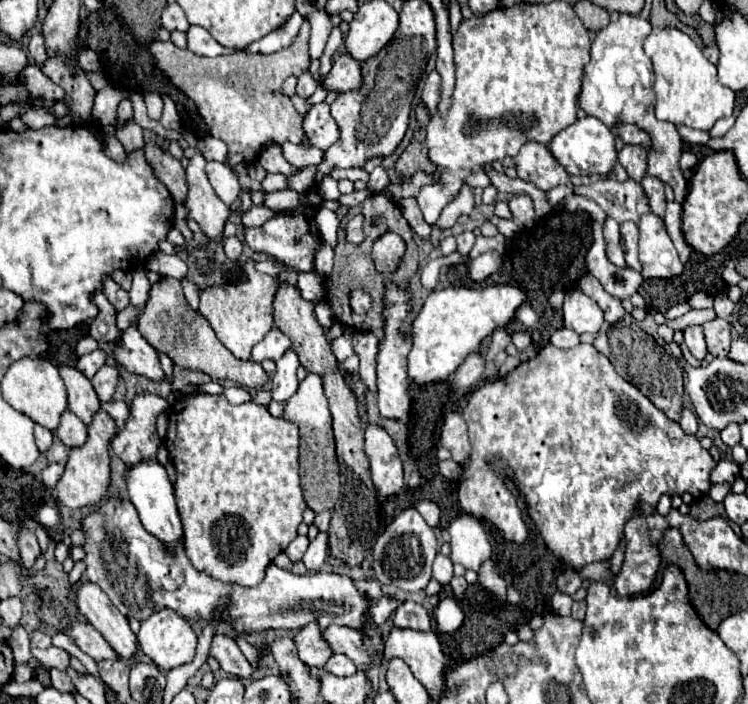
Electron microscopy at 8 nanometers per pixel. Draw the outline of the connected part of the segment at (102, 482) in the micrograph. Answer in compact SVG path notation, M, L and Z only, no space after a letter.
M103 410L95 412L91 424L87 426L87 442L79 448L71 448L69 450L69 458L65 464L65 472L59 478L57 486L55 486L55 498L61 506L67 508L81 508L81 506L89 506L89 504L97 504L109 486L109 454L107 454L107 446L111 442L111 436L115 436L115 422L111 420L111 416Z

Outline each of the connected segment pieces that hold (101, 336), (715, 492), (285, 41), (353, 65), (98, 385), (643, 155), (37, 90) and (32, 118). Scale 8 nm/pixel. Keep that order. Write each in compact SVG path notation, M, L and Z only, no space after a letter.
M95 292L93 300L95 300L95 306L99 308L99 316L91 322L89 334L97 342L119 342L121 340L121 332L119 332L119 328L115 324L117 310L109 304L109 300L105 298L103 292Z
M713 484L709 490L708 495L710 498L717 502L721 503L723 502L725 496L731 492L731 486L732 484Z
M293 12L289 16L289 20L285 20L285 24L281 24L275 32L267 34L265 38L257 40L255 44L251 44L249 48L245 48L243 52L263 52L263 54L271 54L271 52L277 52L277 50L283 50L287 48L299 34L299 28L301 28L301 22L303 22L303 16L299 12Z
M349 54L337 56L333 62L333 70L325 80L325 86L331 92L349 92L349 90L357 90L361 84L363 84L361 62Z
M103 366L95 376L93 376L93 388L99 396L101 402L109 402L115 394L117 388L117 380L119 380L119 368L117 366Z
M625 146L619 152L619 164L627 170L629 178L641 182L647 174L647 150L639 146Z
M29 64L23 72L21 72L21 84L27 86L29 94L33 98L43 98L43 100L67 100L65 92L61 86L57 86L55 82L51 82L37 64Z
M29 108L25 110L25 114L21 116L23 122L33 128L33 130L39 130L39 128L45 128L45 126L51 126L55 122L55 116L51 116L47 112L47 108Z

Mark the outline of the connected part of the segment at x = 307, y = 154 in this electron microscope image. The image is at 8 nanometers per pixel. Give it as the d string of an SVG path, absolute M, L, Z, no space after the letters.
M285 142L283 146L281 146L281 150L283 150L283 156L285 156L285 160L287 162L291 162L293 166L299 166L299 168L303 168L303 166L311 166L311 164L319 164L319 162L323 162L323 152L319 150L319 148L299 148L297 144L293 144L293 142Z

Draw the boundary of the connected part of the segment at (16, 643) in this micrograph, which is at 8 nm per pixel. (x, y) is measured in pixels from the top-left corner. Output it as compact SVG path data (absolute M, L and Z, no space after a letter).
M21 626L13 628L13 640L9 642L9 646L11 646L11 652L13 652L15 664L23 664L23 662L27 662L31 658L29 636L27 636L27 632Z

